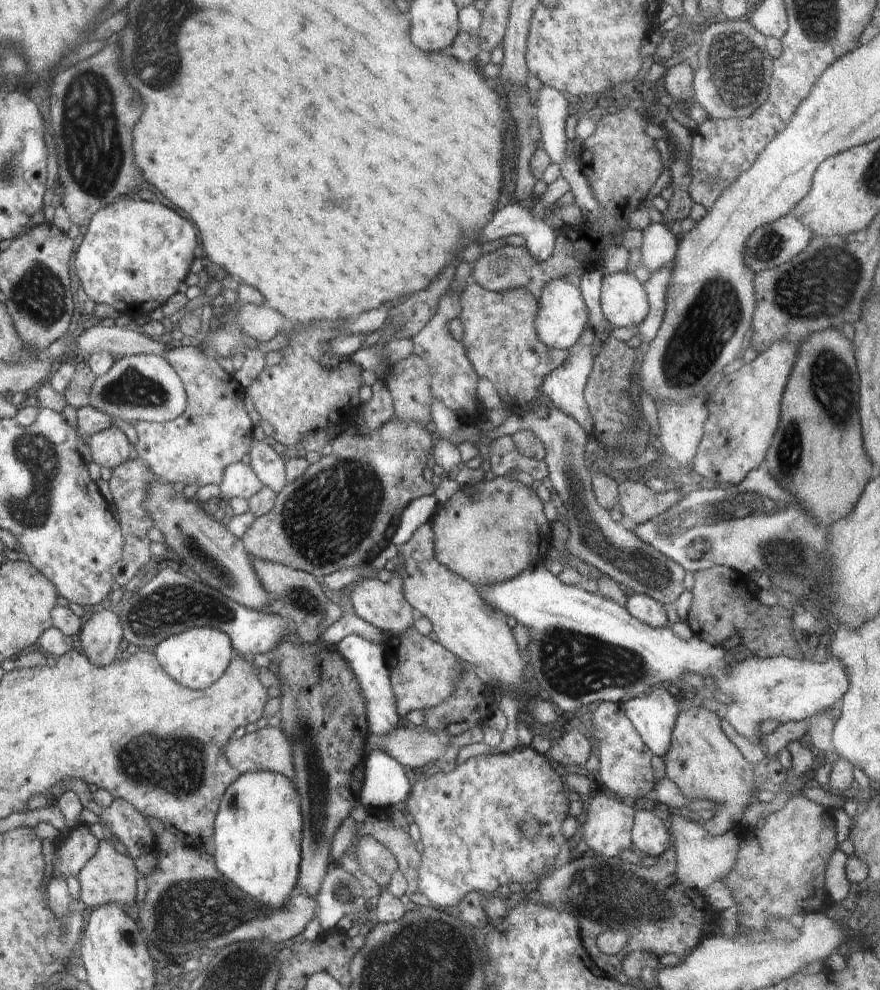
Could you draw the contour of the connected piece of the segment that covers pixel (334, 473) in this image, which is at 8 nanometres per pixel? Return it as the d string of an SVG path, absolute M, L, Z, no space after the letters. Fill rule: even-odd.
M394 417L375 431L366 430L361 425L344 429L329 442L332 452L309 464L299 478L287 483L276 494L272 510L256 517L240 541L254 558L310 572L316 579L374 561L390 544L402 514L411 502L435 492L432 483L426 482L423 476L435 440L436 436L426 430L426 425L414 420L400 422Z

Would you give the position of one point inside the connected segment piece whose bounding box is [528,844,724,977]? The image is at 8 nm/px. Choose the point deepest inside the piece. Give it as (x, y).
(662, 916)

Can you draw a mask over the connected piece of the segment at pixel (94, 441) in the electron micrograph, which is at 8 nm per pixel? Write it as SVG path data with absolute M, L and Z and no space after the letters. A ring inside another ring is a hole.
M110 427L94 434L87 443L94 463L99 467L114 469L130 458L130 442L120 428Z

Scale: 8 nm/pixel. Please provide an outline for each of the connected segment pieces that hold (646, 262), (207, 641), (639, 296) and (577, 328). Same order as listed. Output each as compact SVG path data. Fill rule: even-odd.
M665 222L651 223L644 231L641 265L649 272L672 265L676 257L678 238L672 235Z
M208 626L188 628L184 630L184 634L173 635L172 638L168 636L164 642L156 646L156 658L160 666L166 670L166 674L190 690L207 688L212 682L216 682L222 677L234 656L230 636L222 630Z
M628 272L603 276L600 305L606 321L615 328L638 327L649 312L644 286Z
M573 279L552 280L540 294L540 302L536 318L536 334L540 341L549 348L566 351L582 338L588 323L588 308L582 298L577 281Z

